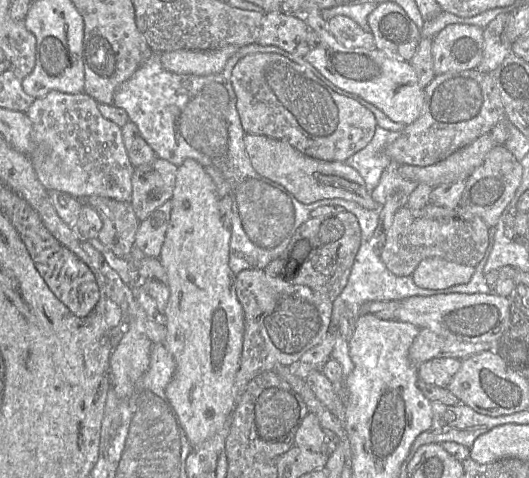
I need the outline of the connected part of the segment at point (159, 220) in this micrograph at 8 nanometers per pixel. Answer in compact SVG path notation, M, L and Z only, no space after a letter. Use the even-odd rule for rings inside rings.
M168 200L140 222L135 235L134 246L140 249L145 257L159 259L170 220L171 209L172 204Z

